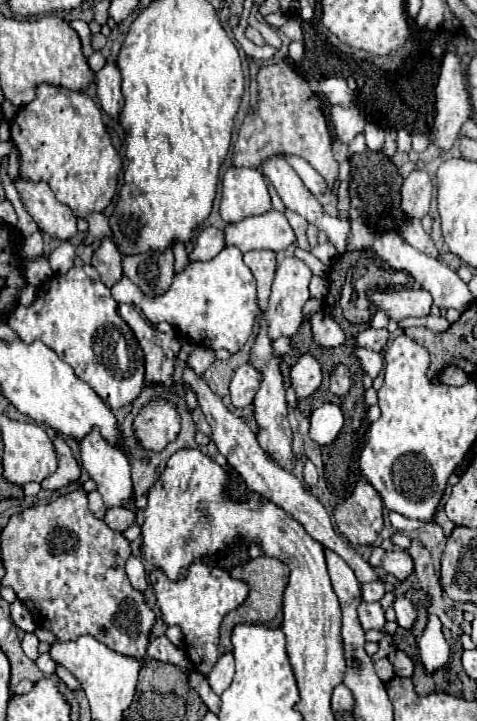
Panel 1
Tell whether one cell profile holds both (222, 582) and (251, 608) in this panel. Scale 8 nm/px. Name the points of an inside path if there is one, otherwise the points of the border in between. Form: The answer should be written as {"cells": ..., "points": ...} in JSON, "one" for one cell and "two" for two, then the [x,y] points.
{"cells":"two","points":[[220,655],[218,645],[220,642],[221,624],[231,610],[239,608],[245,602],[250,590],[246,582],[235,580],[230,576],[229,571]]}

